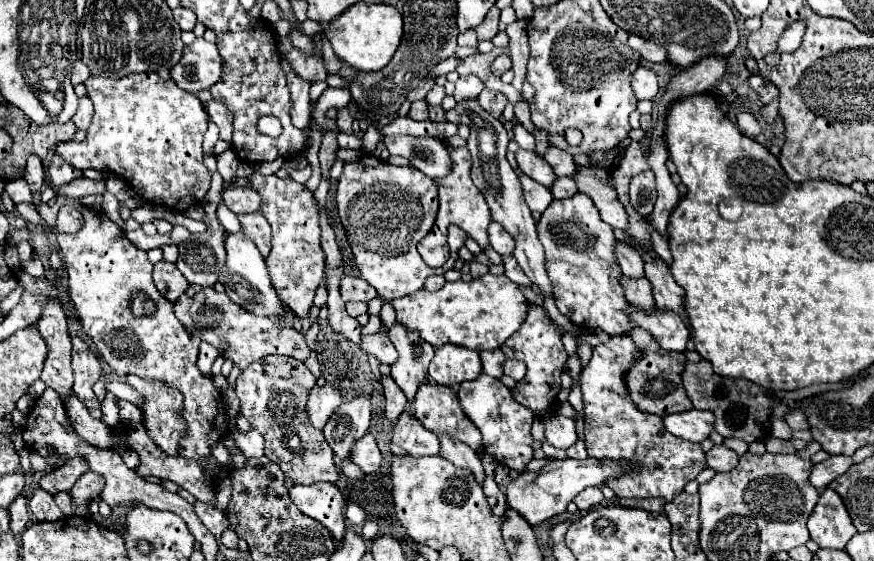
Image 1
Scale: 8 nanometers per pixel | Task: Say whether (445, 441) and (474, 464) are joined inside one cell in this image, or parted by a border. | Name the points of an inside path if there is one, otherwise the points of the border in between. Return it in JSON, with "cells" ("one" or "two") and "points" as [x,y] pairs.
{"cells":"one","points":[[457,452]]}

